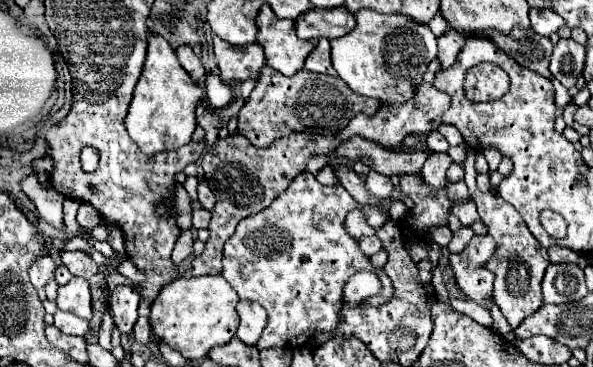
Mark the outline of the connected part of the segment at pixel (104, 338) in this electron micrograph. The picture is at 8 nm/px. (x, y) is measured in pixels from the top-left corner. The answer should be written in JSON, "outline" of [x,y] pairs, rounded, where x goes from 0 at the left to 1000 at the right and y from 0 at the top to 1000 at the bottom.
{"outline":[[[179,831],[175,864],[172,864],[172,886],[169,886],[169,902],[165,902],[165,935],[169,935],[175,951],[189,951],[189,940],[185,940],[189,896],[192,896],[192,875],[189,875],[189,858],[185,858],[185,847],[182,847],[182,831]]]}

